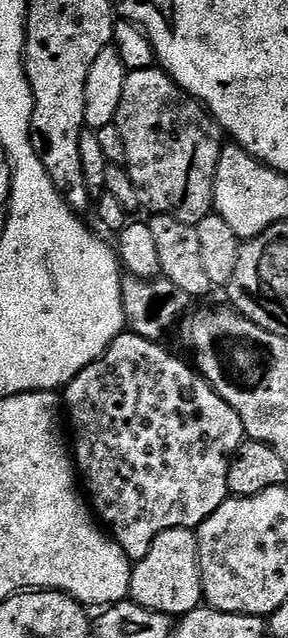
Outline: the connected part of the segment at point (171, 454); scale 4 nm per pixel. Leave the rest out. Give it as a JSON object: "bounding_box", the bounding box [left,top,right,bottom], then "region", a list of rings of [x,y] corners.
{"bounding_box":[62,331,246,563],"region":[[[131,331],[119,333],[110,343],[108,350],[97,361],[87,365],[62,390],[62,405],[66,410],[66,421],[67,424],[68,421],[72,424],[70,449],[74,454],[74,465],[78,470],[83,492],[90,502],[91,512],[98,518],[99,524],[103,526],[108,536],[118,543],[118,547],[122,547],[128,560],[133,563],[146,559],[146,551],[150,551],[154,539],[158,539],[158,535],[162,535],[162,531],[170,531],[171,529],[195,531],[200,528],[203,521],[210,519],[210,515],[214,515],[214,511],[218,511],[218,507],[222,507],[222,503],[230,496],[228,472],[232,457],[238,451],[238,447],[243,445],[246,440],[242,419],[238,419],[238,411],[234,411],[234,407],[230,407],[230,403],[226,403],[226,399],[222,399],[222,395],[215,393],[189,362],[188,366],[186,362],[179,361],[174,354],[167,353],[163,349],[164,347],[163,344],[147,341],[146,338]]]}

